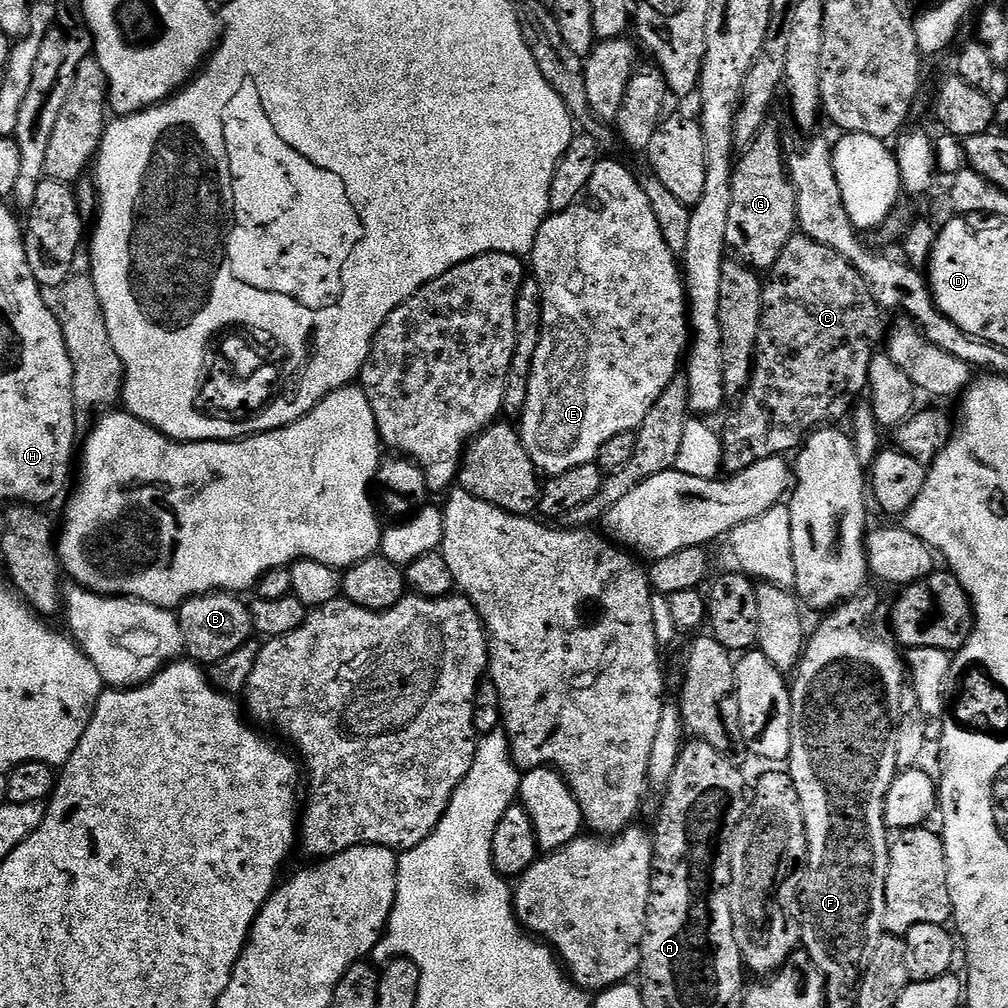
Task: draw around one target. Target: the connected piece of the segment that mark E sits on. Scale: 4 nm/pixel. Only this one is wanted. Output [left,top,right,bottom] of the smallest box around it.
[518,158,690,477]

